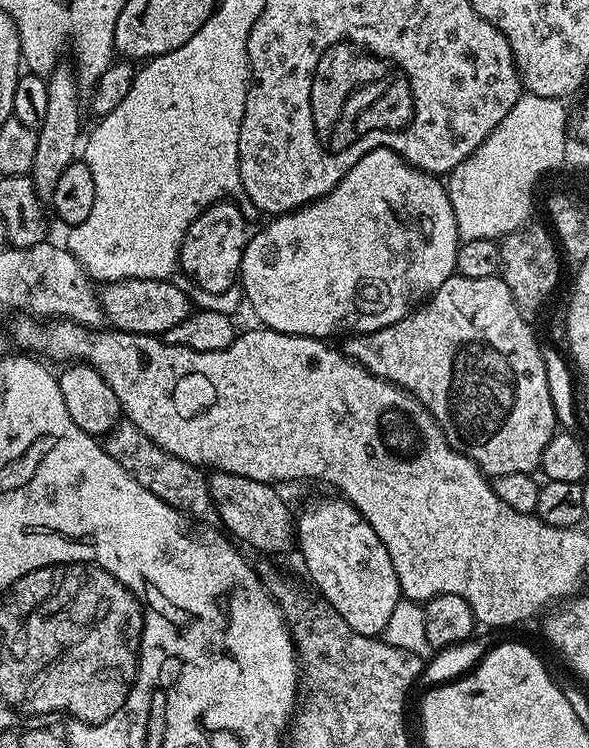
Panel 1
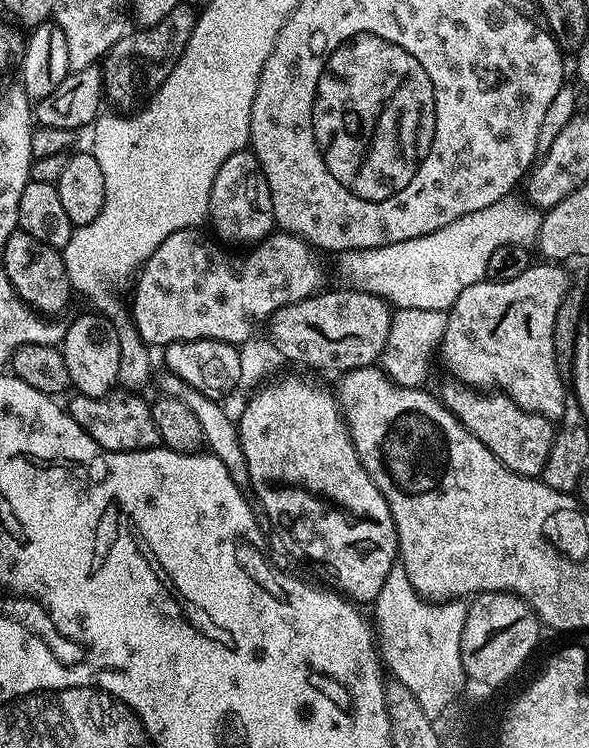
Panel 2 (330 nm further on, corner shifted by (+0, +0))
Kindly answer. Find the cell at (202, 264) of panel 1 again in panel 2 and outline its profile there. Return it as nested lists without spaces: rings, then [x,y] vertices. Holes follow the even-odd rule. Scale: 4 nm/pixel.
[[[250,150],[230,154],[230,158],[222,162],[222,170],[214,174],[214,186],[210,186],[207,223],[212,224],[213,230],[217,232],[215,235],[228,246],[255,246],[273,231],[270,186],[262,174],[258,158]]]

